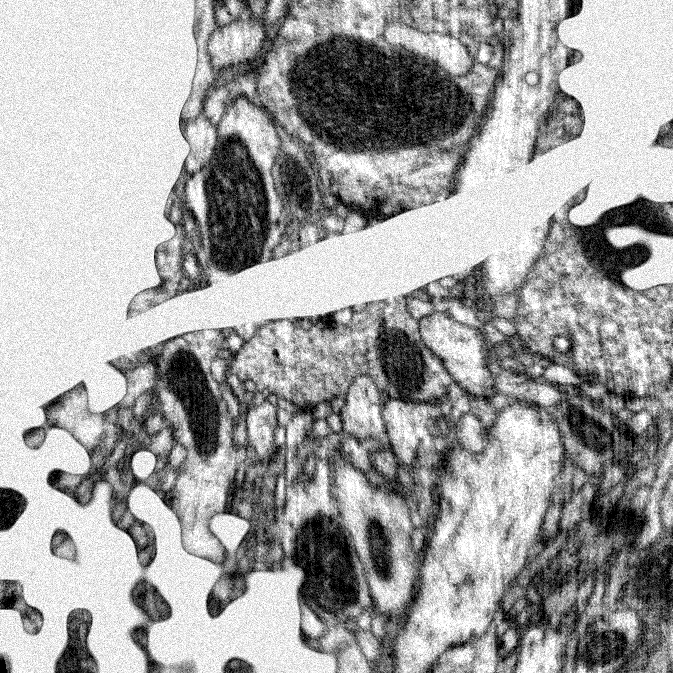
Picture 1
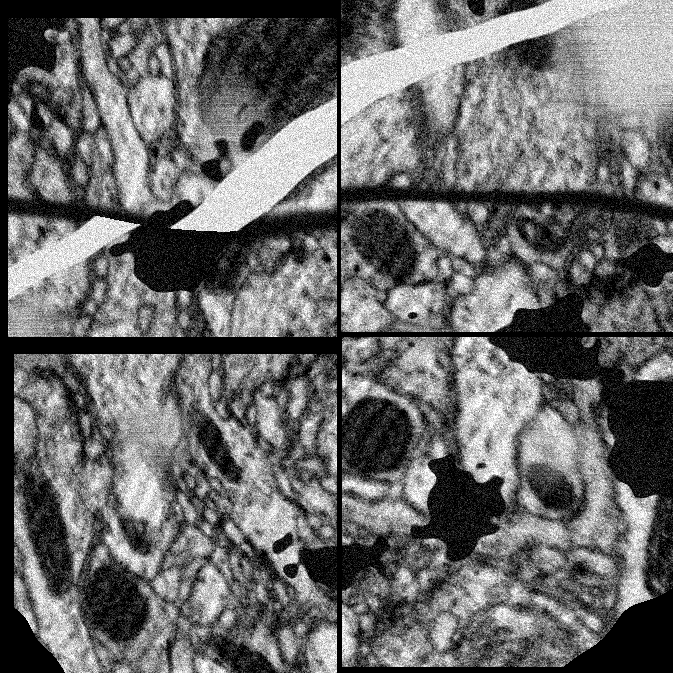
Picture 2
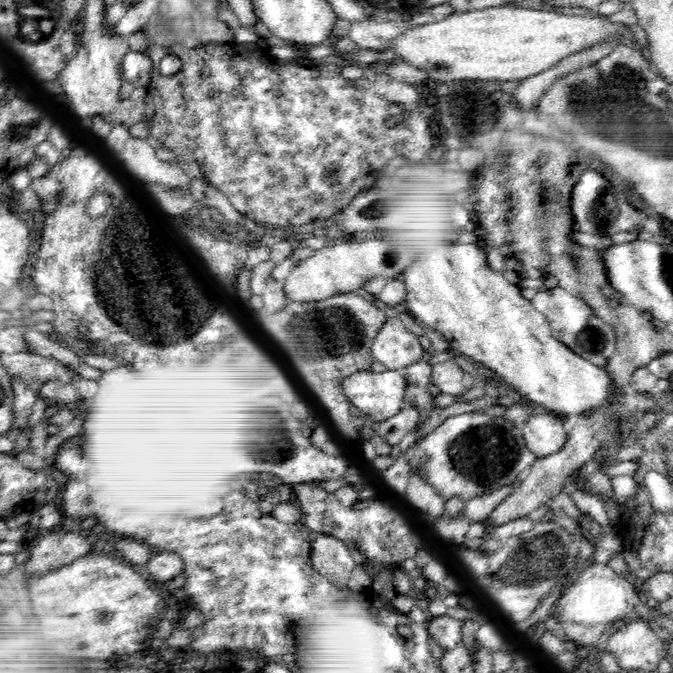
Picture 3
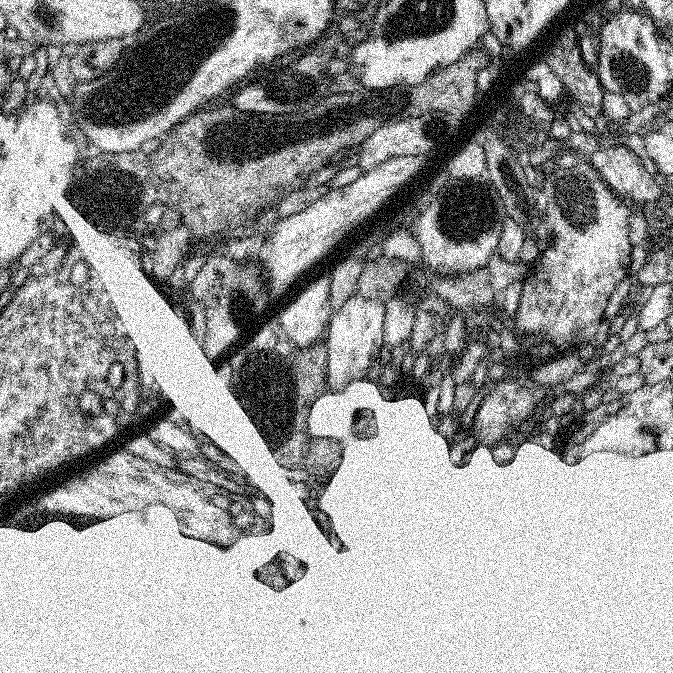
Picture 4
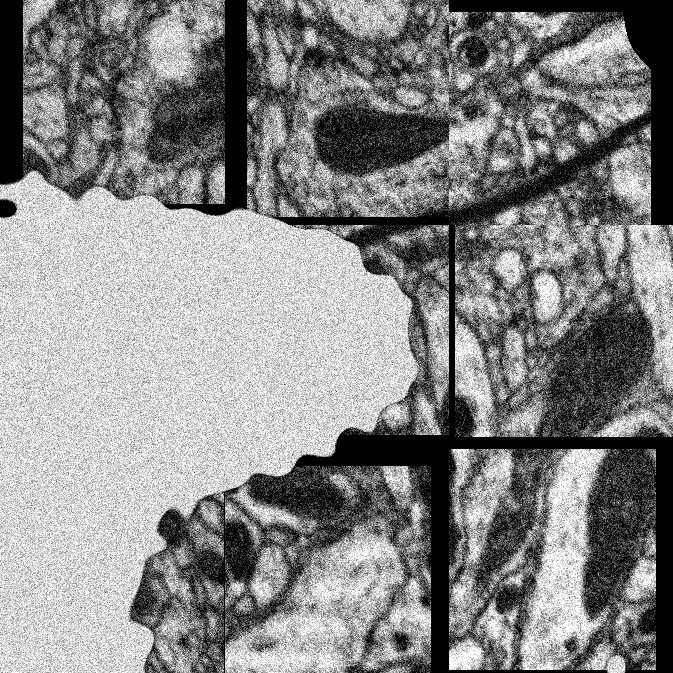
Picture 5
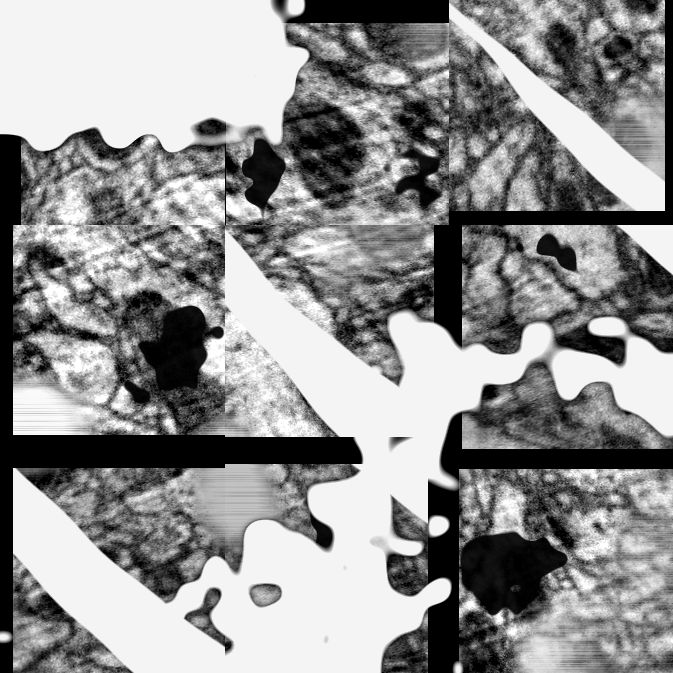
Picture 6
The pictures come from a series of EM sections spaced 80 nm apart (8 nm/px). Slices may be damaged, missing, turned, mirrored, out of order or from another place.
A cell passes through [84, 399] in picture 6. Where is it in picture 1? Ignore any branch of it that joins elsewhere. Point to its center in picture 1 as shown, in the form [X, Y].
[199, 141]

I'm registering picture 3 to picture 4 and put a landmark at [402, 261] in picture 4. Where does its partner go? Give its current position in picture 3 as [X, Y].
[429, 421]

